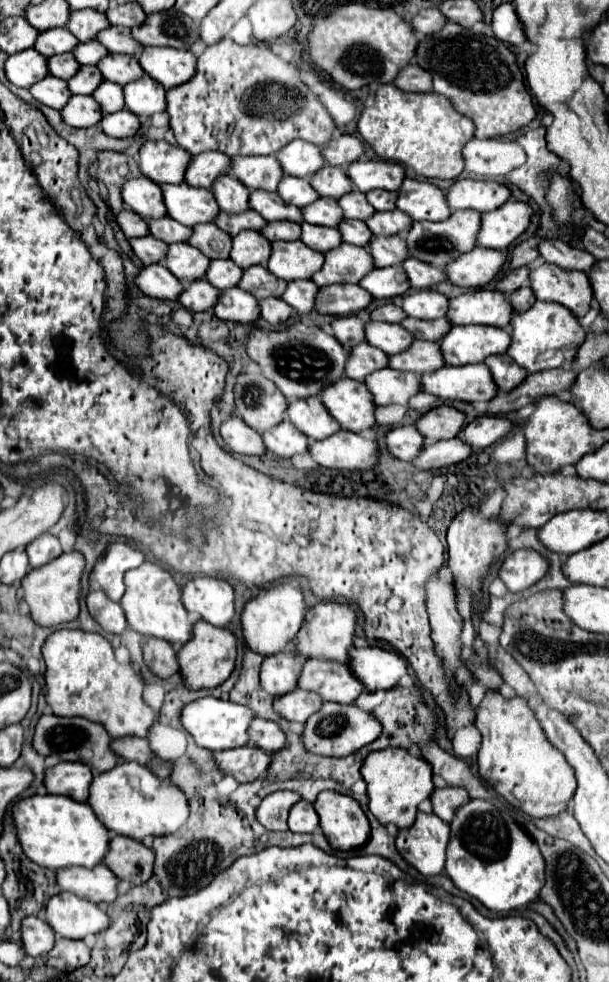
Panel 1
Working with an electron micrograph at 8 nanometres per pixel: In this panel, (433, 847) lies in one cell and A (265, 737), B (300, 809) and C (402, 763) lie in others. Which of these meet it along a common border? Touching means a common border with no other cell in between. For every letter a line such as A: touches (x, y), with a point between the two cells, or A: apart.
A: apart
B: apart
C: touches (412, 823)

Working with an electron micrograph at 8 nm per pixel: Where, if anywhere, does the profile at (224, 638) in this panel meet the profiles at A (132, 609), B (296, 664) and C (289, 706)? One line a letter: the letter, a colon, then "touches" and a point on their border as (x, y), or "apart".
A: touches (189, 638)
B: apart
C: apart

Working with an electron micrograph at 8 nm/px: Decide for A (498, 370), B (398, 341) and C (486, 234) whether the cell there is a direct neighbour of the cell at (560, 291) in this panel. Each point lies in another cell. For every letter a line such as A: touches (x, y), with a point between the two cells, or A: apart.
A: apart
B: apart
C: apart

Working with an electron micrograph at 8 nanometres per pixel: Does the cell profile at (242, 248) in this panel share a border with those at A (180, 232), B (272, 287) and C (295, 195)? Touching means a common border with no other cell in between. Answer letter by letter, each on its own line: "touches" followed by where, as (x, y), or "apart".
A: apart
B: touches (254, 264)
C: apart

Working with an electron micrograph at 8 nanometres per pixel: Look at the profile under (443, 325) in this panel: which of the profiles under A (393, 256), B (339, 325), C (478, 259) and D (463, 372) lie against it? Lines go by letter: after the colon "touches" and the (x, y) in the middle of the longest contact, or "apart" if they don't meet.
A: apart
B: apart
C: apart
D: apart

